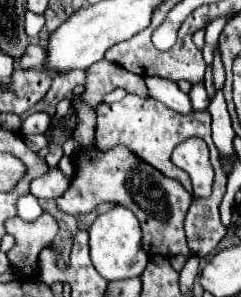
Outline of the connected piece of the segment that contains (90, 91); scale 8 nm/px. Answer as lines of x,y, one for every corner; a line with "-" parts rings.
102,59
86,71
86,91
82,95
82,101
94,109
100,101
104,101
104,95
114,91
116,87
122,87
134,95
148,97
144,77
132,75
124,67

